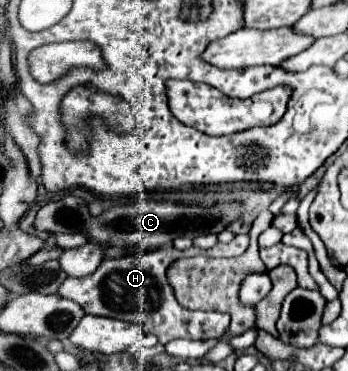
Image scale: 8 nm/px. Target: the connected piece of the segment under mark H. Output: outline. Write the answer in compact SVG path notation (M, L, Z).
M237 234L229 244L217 242L209 250L199 250L197 246L189 250L177 250L173 246L161 246L143 254L125 256L125 258L107 258L95 270L95 274L85 278L67 278L59 286L59 296L77 302L85 314L87 312L111 312L109 318L125 320L139 324L143 332L155 334L161 344L167 344L175 338L189 338L189 340L207 340L207 338L221 338L227 332L229 316L219 312L195 312L179 306L173 298L169 298L167 286L167 266L177 258L183 258L185 252L197 252L203 256L241 256L247 250L247 234Z

